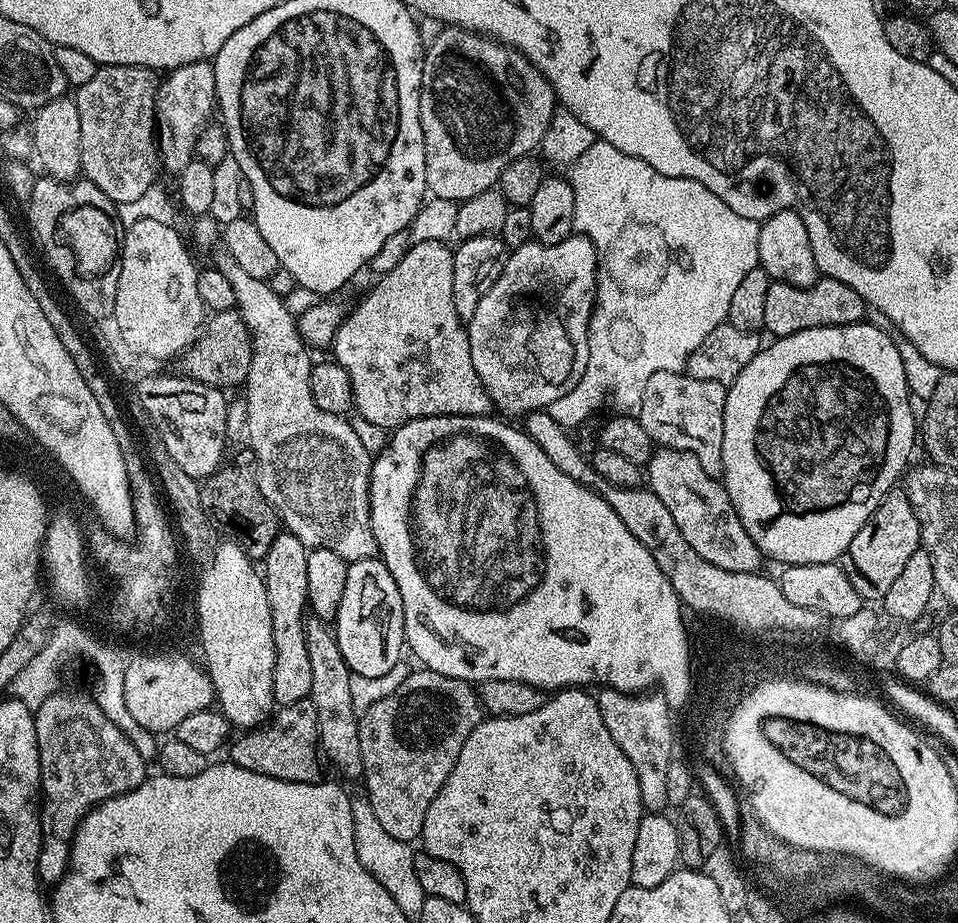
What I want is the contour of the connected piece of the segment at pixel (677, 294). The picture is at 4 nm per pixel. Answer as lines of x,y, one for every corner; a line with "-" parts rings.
597,139
581,157
578,157
576,162
571,165
570,171
572,171
570,183
574,190
575,231
588,236
589,242
596,247
594,303
591,305
591,308
593,307
592,317
588,320
586,370
580,381
574,386
574,390
562,394
562,398
549,404
546,411
550,414
550,418
554,418
554,422
558,422
563,428
572,430
575,429
575,424
580,424
587,416
594,415
603,404
612,408
608,410
616,414
635,413
642,402
646,382
650,382
650,378
654,378
654,374
659,372
681,371
685,367
689,354
698,350
702,338
706,338
706,334
710,334
710,330
714,330
720,324
725,323
728,303
738,286
738,282
742,282
742,277
740,277
740,268
732,268
732,272
724,272
724,268
720,268
720,272
716,272
716,256
720,256
720,248
724,248
724,240
716,240
716,244
700,244
700,248
692,248
692,232
696,232
696,224
692,224
692,220
688,220
688,224
684,224
684,184
680,184
680,178
658,174
658,170
654,170
649,164
639,160
637,156
622,154
622,150
610,146
602,139

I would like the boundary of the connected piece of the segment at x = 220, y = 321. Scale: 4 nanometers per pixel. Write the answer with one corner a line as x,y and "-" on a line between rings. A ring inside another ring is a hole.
238,311
218,312
207,317
202,331
191,347
179,357
179,371
189,380
197,380
199,384
208,384
211,388
229,390
235,384
243,385
250,373
250,364
252,356
252,338
248,333
247,326

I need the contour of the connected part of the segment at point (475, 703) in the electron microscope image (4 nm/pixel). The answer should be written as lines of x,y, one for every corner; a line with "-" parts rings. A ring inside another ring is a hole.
412,670
402,686
394,691
388,697
375,701
368,708
363,709
362,715
359,717
360,729
358,730
358,742
362,750
362,766
364,774
362,777
363,791
366,793
370,804
374,808
374,815
393,838
416,842
421,839
424,831
424,823
426,822
426,810
430,810
430,802
434,802
434,798
442,790
442,786
450,778
450,774
454,770
454,762
458,762
458,754
462,754
462,746
466,742
466,738
470,738
470,734
475,730
482,719
482,705
477,689
473,687
469,681
455,680
449,676
442,676
437,672
427,670

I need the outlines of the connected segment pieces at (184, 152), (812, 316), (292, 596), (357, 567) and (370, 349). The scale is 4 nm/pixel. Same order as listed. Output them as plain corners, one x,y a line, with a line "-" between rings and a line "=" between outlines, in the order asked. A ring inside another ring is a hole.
208,60
184,64
167,76
157,93
158,148
163,165
165,162
172,174
178,174
194,158
196,142
215,115
217,82
213,63
=
821,278
809,288
799,288
793,284
769,283
766,290
766,318
764,328
779,338
798,334
807,328
830,328
842,324
854,324
866,312
864,300
846,282
=
284,530
276,535
268,555
262,561
262,575
268,591
268,601
272,611
272,633
276,643
276,669
272,683
272,699
280,706
309,699
312,694
310,654
306,652
306,638
304,637
306,609
309,607
306,586
308,554
309,549
292,532
=
373,556
349,563
346,588
334,621
334,635
348,668
359,679
382,677
401,661
400,648
402,652
406,642
402,598
383,559
-
383,622
387,622
386,632
=
428,240
413,243
408,249
402,262
390,270
389,273
381,275
373,286
372,293
357,306
353,312
349,311
344,320
340,323
340,329
336,332
330,345
331,355
337,364
340,364
346,374
350,374
352,383
352,398
355,411
366,422
374,422
374,426
385,430
395,430
406,420
417,420
423,416
487,416
493,411
494,405
488,392
484,389
481,379
478,378
478,370
474,370
474,362
470,358
470,342
468,341
468,329
465,321
460,319
454,310
452,301
452,279
454,278
454,266
452,265
451,247
443,240

